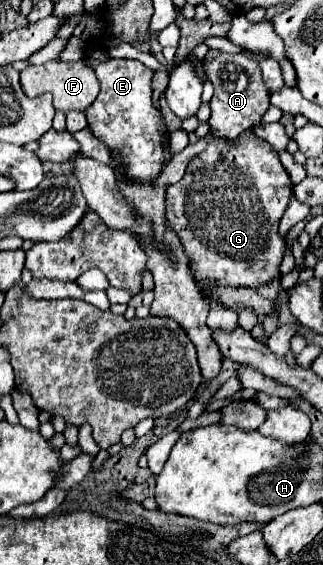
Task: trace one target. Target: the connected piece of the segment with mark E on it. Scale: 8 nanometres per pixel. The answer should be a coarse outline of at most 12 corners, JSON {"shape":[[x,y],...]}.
{"shape":[[87,61],[101,93],[89,129],[137,181],[163,169],[151,69]]}

